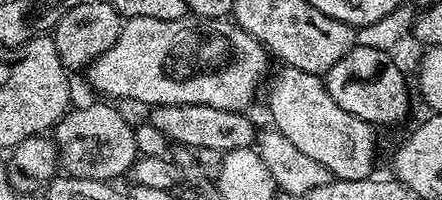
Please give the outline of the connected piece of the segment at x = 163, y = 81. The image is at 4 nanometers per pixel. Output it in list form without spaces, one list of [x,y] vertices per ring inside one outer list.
[[[197,16],[180,20],[132,18],[123,25],[116,44],[98,57],[84,77],[102,93],[99,95],[110,100],[135,98],[138,102],[147,102],[150,108],[168,104],[208,104],[208,108],[245,111],[246,105],[257,96],[270,62],[272,58],[266,47],[233,20]]]

